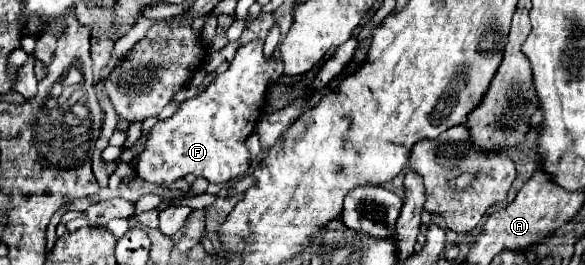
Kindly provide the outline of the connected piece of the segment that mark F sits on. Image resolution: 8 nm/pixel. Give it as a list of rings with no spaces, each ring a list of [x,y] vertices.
[[[250,42],[246,46],[240,46],[236,52],[236,58],[232,60],[230,68],[224,74],[218,74],[198,96],[182,102],[172,118],[168,118],[166,122],[156,122],[156,126],[148,134],[146,148],[140,154],[140,162],[138,162],[138,176],[142,180],[158,186],[170,186],[180,178],[194,174],[198,178],[206,178],[210,184],[224,184],[230,178],[236,178],[248,172],[252,154],[246,148],[246,138],[254,132],[262,116],[268,84],[276,68],[274,58],[270,60],[264,58],[262,46],[264,42]]]

